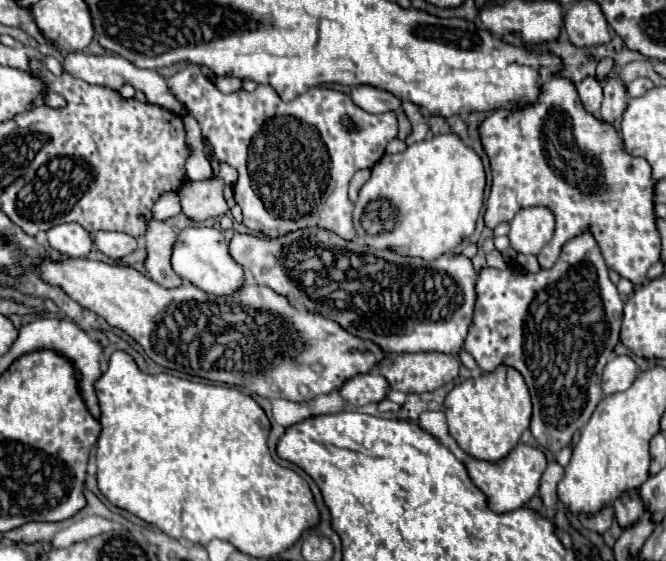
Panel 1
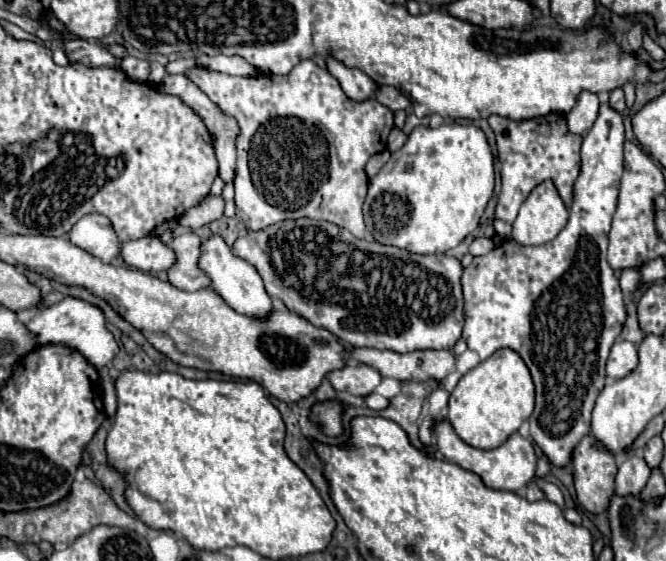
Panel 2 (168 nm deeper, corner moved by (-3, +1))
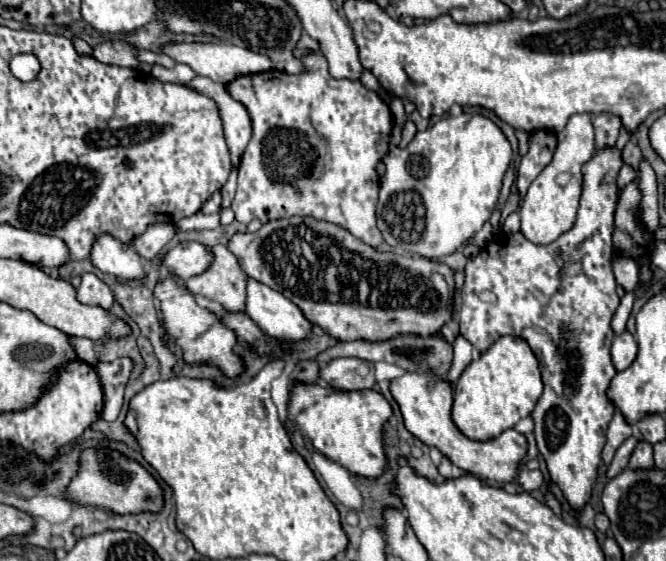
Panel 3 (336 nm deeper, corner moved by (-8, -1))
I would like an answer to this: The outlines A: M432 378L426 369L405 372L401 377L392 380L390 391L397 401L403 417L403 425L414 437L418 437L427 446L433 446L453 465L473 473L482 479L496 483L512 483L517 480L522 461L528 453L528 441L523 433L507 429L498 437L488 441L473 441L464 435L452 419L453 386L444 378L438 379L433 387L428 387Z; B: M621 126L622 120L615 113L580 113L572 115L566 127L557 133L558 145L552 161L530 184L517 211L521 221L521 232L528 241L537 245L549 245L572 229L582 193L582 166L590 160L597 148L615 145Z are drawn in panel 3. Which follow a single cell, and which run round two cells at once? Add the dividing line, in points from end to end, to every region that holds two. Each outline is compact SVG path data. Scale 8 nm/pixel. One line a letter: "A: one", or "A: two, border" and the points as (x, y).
A: one
B: two, border (593, 114), (594, 138), (597, 147)

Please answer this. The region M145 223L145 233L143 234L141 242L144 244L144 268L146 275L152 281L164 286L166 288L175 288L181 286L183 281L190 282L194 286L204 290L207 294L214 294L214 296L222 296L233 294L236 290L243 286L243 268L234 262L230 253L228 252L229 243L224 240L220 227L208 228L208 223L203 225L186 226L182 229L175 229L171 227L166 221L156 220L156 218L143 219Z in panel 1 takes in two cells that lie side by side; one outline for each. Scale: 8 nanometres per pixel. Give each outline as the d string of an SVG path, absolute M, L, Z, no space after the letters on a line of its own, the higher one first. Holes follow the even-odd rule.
M156 218L143 219L145 233L141 242L144 244L144 268L152 281L166 288L181 286L182 279L177 276L170 263L172 244L177 238L177 229L166 221Z
M208 223L203 225L186 226L177 229L177 238L172 244L170 263L174 272L182 281L187 281L204 290L207 294L222 296L233 294L243 286L243 268L234 262L228 252L229 243L224 240L220 227L208 228Z

